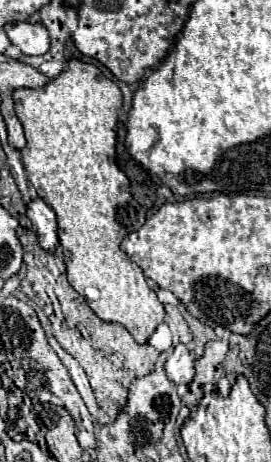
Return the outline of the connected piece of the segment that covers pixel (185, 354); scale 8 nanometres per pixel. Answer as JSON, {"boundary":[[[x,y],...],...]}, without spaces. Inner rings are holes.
{"boundary":[[[185,344],[175,346],[165,364],[165,372],[175,384],[189,384],[195,378],[195,356]]]}

